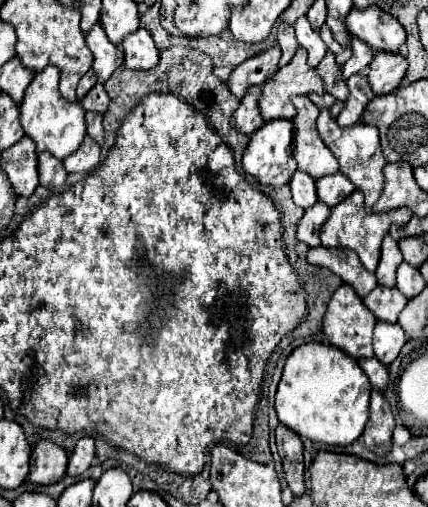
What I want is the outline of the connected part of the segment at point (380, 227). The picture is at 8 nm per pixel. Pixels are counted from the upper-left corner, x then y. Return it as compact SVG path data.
M354 190L346 200L342 200L342 204L332 208L332 214L320 228L320 240L322 240L322 246L328 246L328 248L340 246L340 248L354 250L358 254L362 266L368 268L370 272L374 272L378 266L378 260L380 260L380 244L382 244L382 238L388 234L390 224L402 226L410 218L412 218L410 208L396 208L396 210L382 212L382 214L366 214L362 192Z

